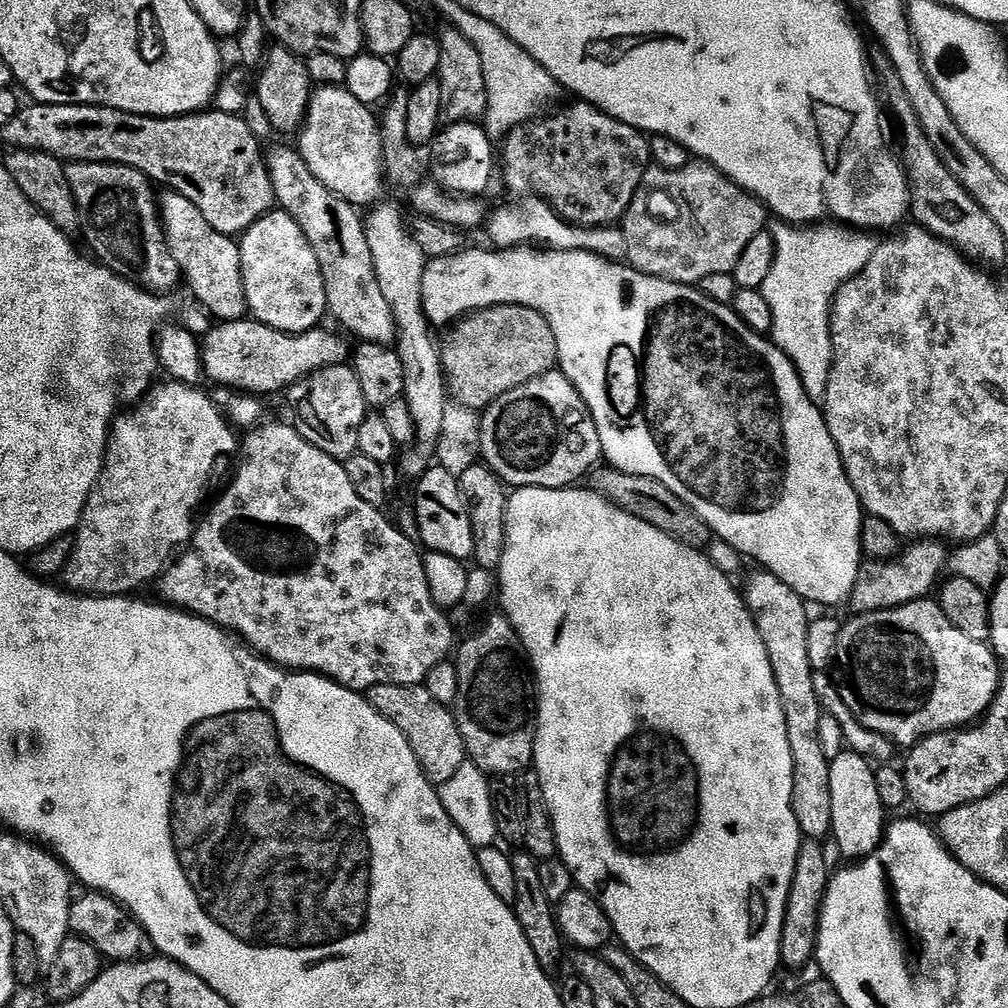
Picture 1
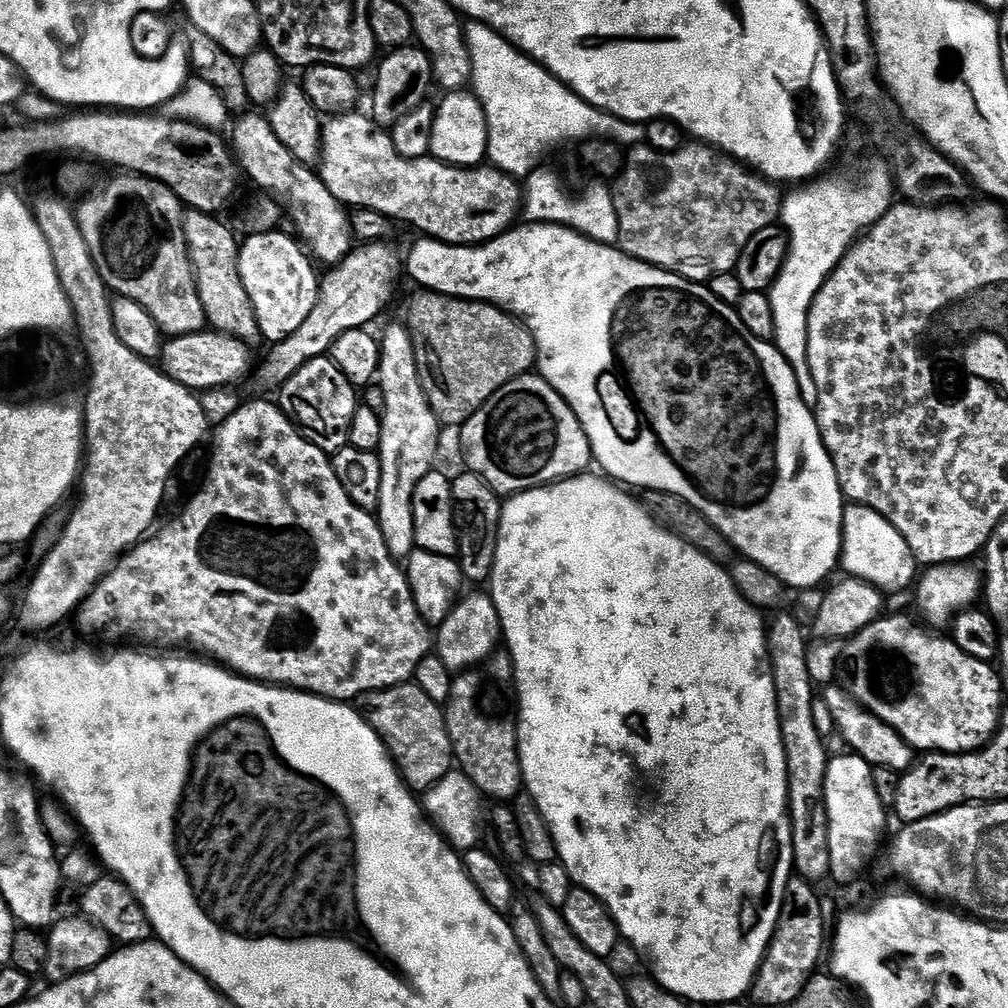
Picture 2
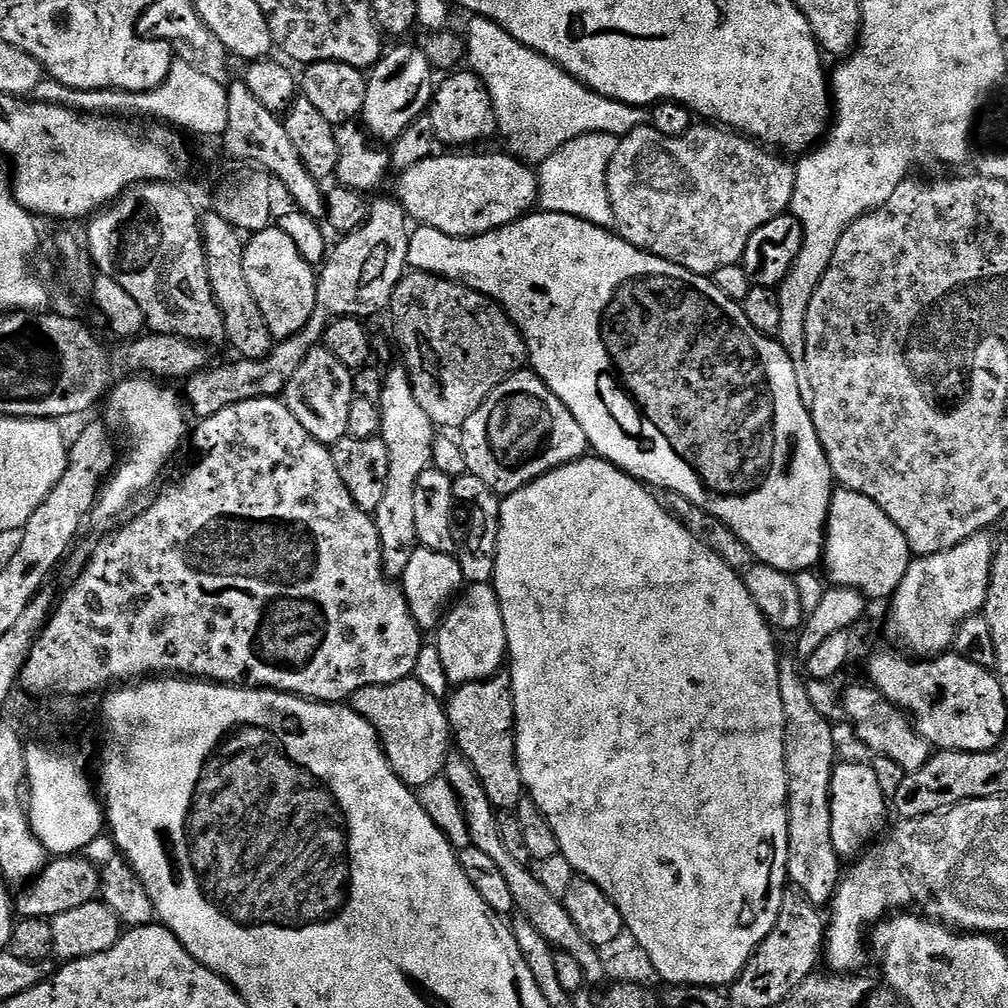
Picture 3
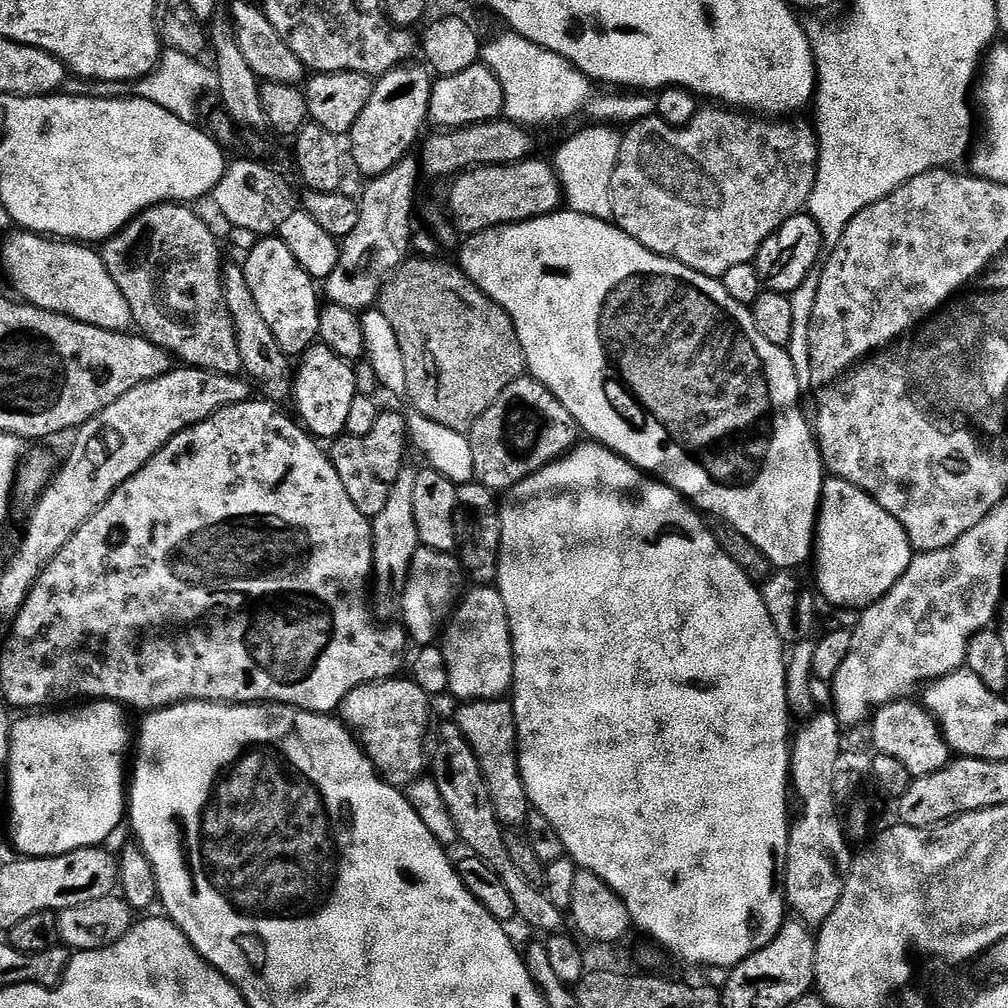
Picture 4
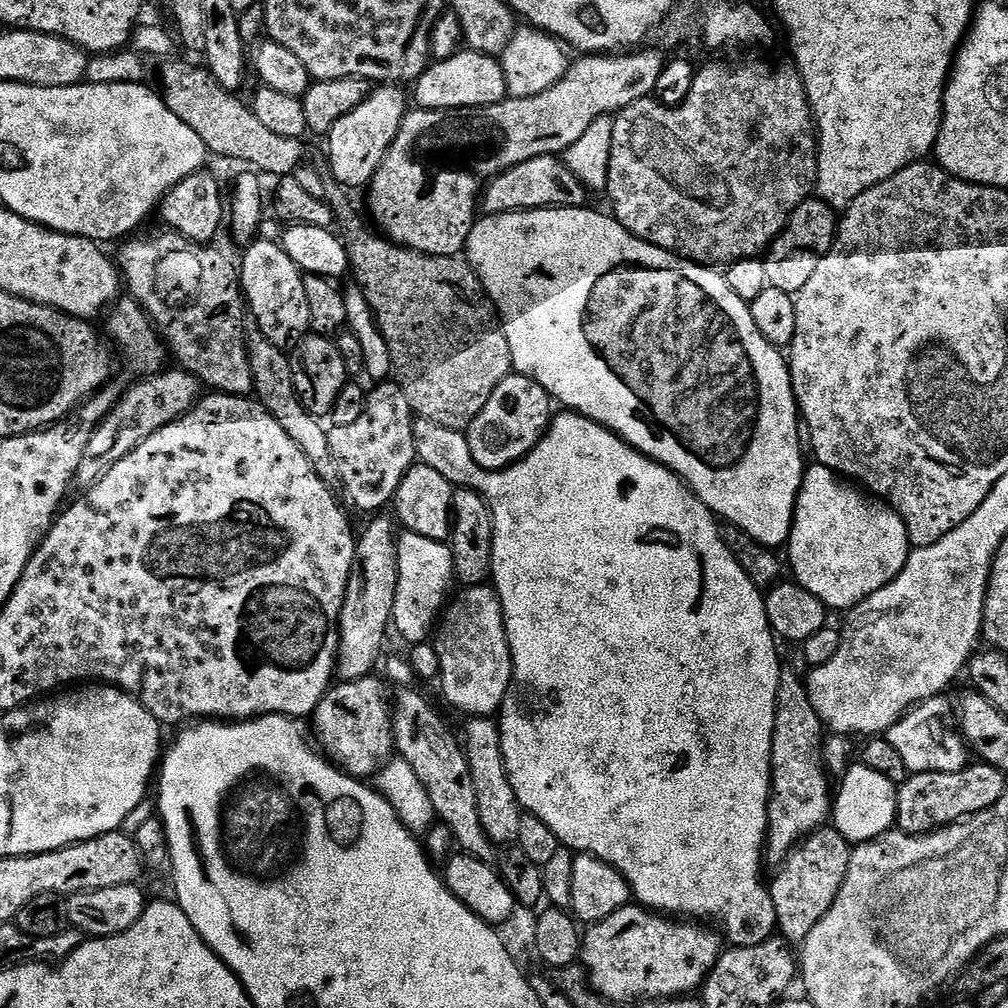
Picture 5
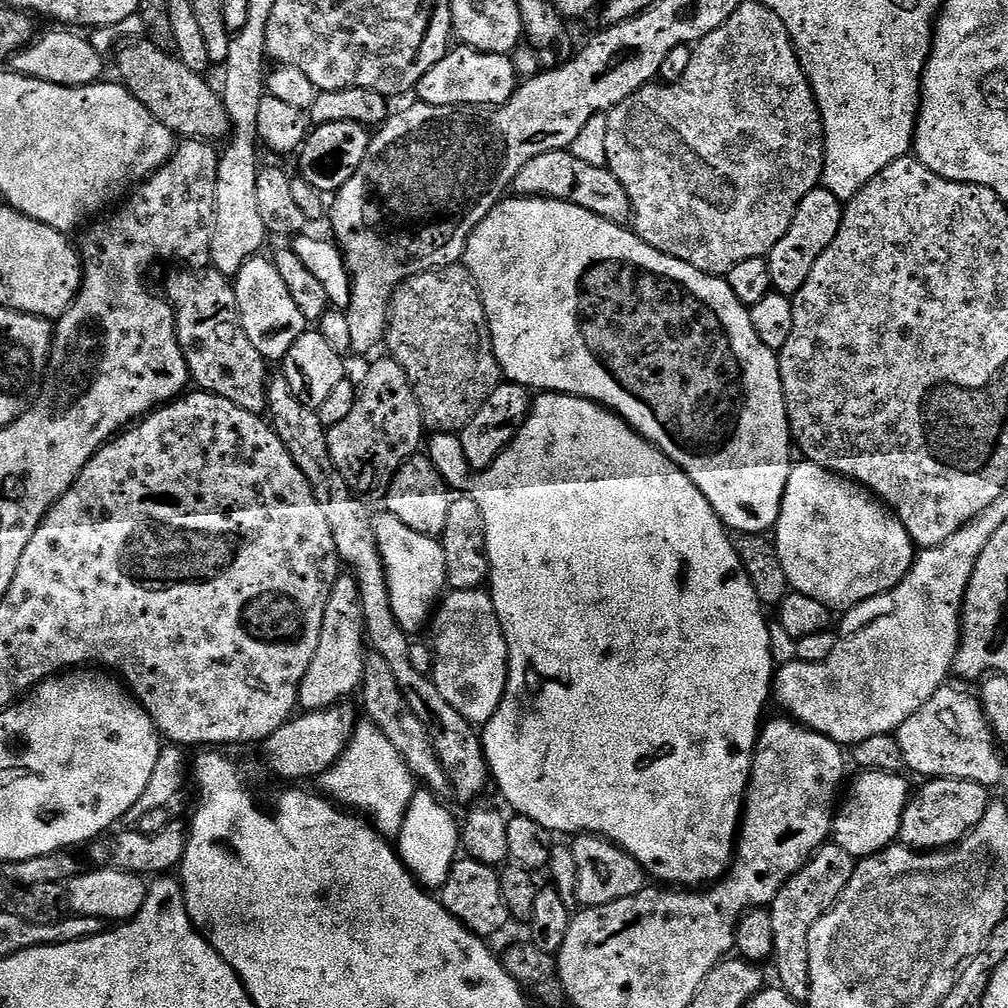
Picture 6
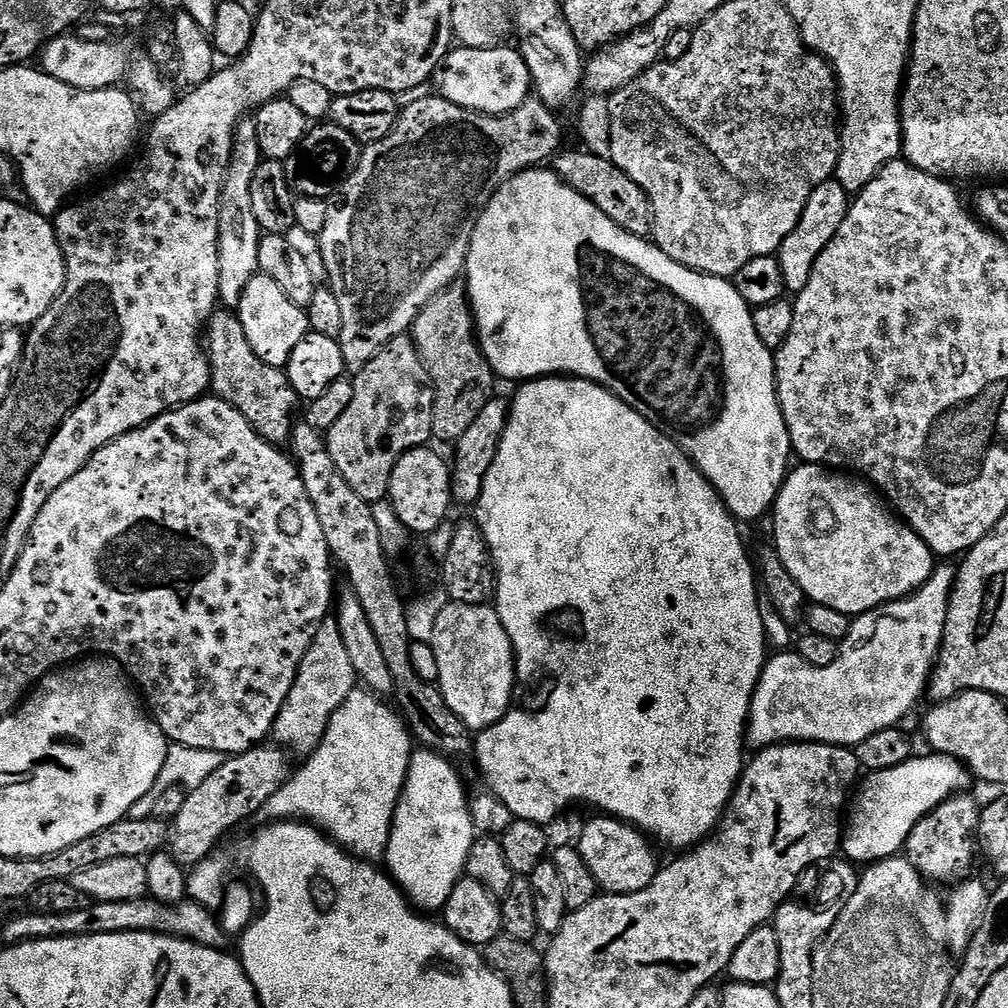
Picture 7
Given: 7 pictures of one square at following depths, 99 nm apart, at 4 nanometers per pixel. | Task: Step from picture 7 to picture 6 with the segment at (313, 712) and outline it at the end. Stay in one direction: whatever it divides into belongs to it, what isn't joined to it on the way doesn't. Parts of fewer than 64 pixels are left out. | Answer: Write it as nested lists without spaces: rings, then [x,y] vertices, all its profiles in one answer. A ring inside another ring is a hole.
[[[341,573],[336,579],[327,606],[334,610],[334,618],[331,615],[322,618],[322,638],[318,638],[318,654],[314,654],[314,662],[310,664],[310,670],[300,684],[299,707],[309,712],[318,712],[347,701],[348,695],[361,687],[364,678],[367,628],[360,590],[352,573]]]

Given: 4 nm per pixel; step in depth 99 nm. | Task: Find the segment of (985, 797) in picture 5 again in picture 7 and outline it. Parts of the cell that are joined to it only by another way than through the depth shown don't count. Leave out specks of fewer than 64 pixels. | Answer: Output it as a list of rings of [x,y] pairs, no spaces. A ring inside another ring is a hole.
[[[957,794],[943,800],[921,818],[906,838],[903,855],[929,882],[952,886],[971,873],[968,871],[972,868],[972,844],[974,848],[974,837],[980,825],[982,808],[979,803],[976,805],[974,797],[968,795]]]

